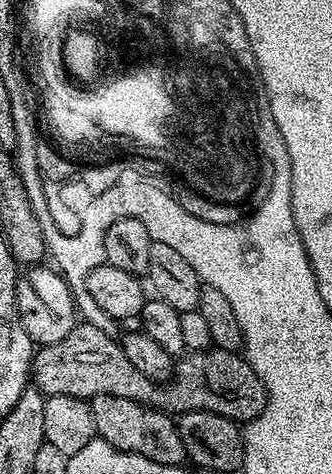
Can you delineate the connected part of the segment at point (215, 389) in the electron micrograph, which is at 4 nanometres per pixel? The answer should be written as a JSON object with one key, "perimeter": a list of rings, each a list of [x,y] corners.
{"perimeter":[[[79,322],[73,330],[69,330],[69,334],[65,334],[65,338],[61,338],[61,342],[44,344],[36,351],[31,364],[31,380],[44,397],[66,396],[72,390],[79,390],[75,388],[83,388],[82,395],[87,398],[97,394],[117,394],[168,414],[205,410],[236,422],[250,422],[265,410],[265,386],[261,378],[257,378],[253,366],[249,366],[239,352],[212,347],[206,352],[184,355],[180,360],[183,361],[174,365],[170,379],[156,382],[141,374],[141,370],[125,358],[122,343],[112,333]]]}

